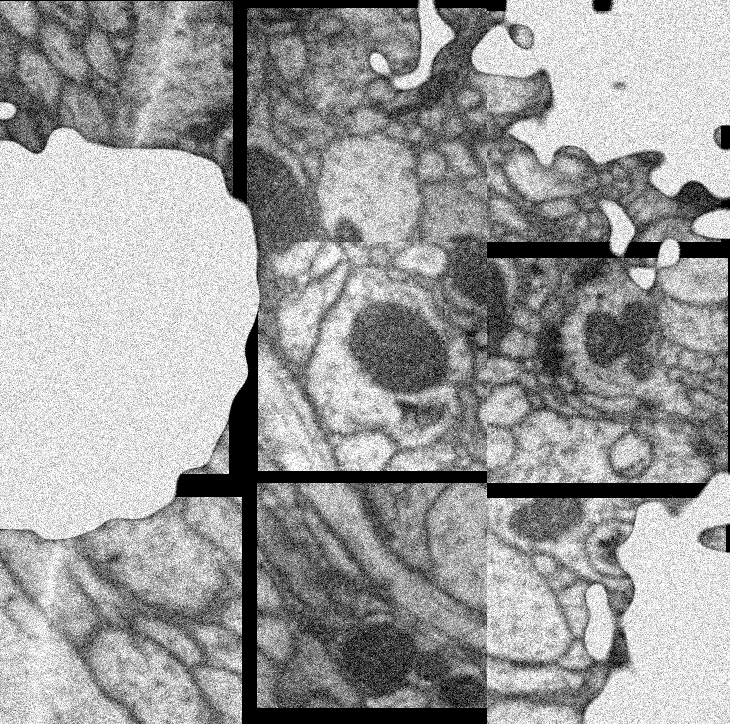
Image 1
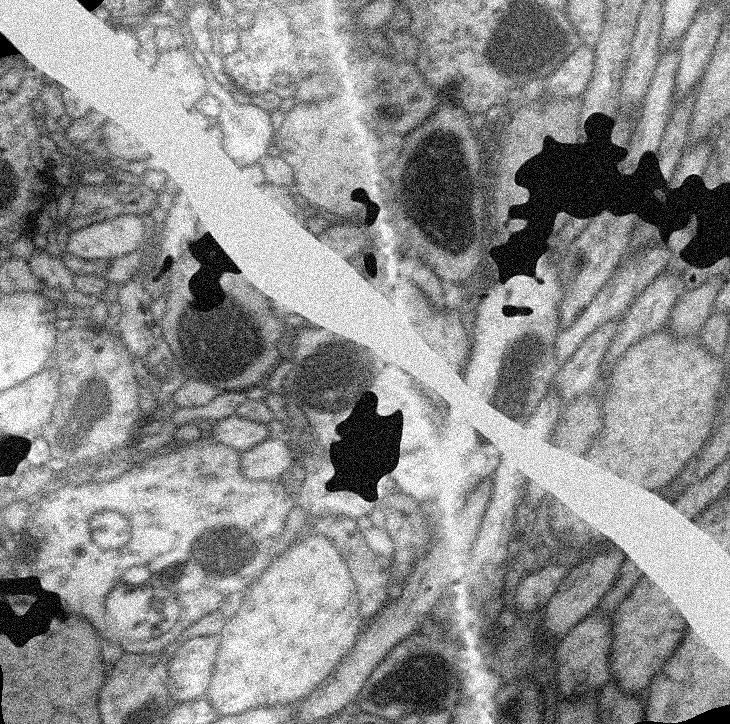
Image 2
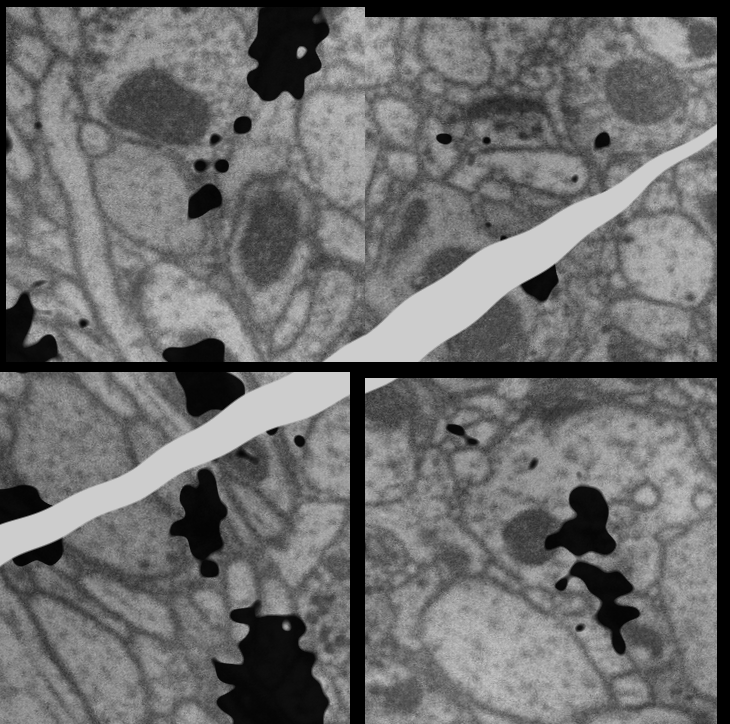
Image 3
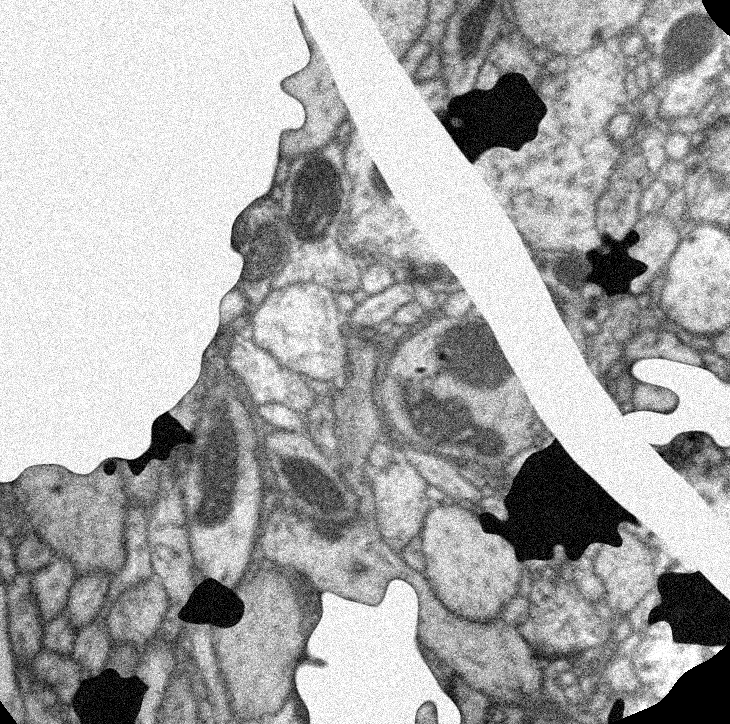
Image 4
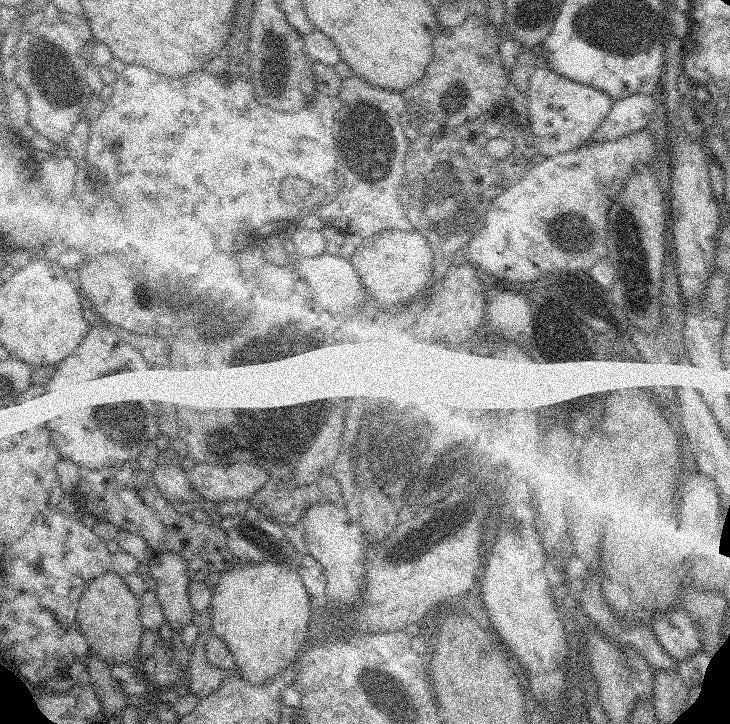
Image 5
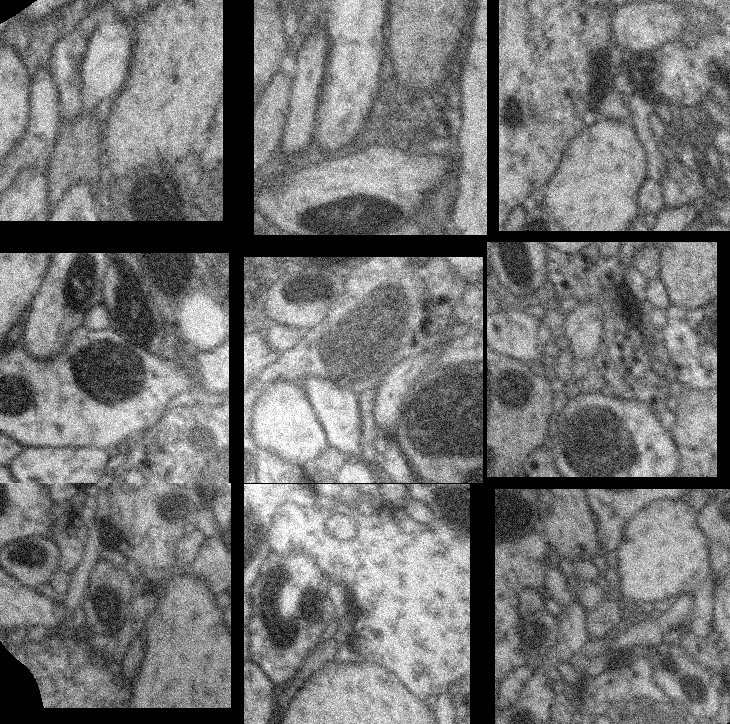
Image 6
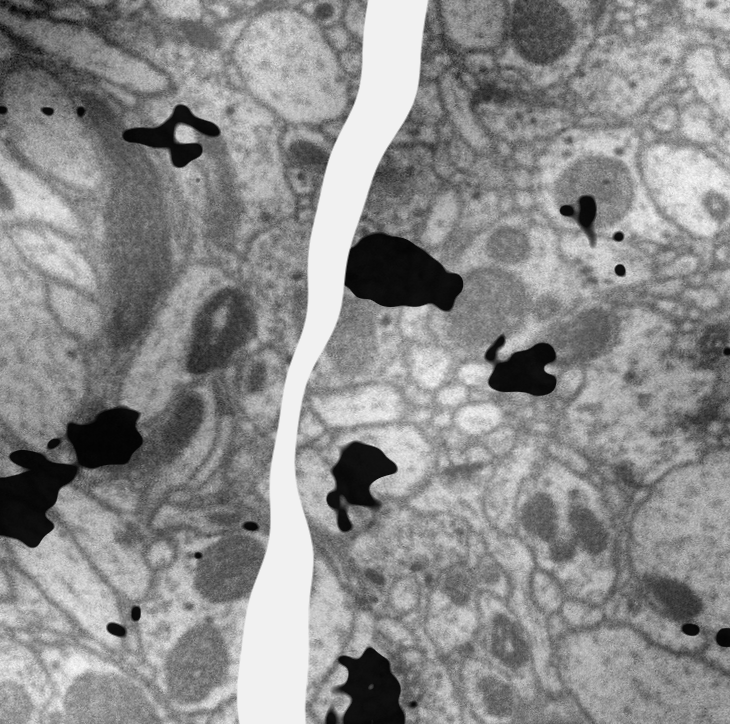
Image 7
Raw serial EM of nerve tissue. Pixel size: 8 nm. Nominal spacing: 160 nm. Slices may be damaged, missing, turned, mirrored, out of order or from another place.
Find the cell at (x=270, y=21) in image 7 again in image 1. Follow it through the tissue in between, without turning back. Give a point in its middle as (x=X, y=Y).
(x=369, y=201)

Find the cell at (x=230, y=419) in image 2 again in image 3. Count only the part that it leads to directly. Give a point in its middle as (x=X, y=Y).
(x=481, y=435)

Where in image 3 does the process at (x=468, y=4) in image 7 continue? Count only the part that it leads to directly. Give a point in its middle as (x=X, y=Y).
(x=451, y=47)

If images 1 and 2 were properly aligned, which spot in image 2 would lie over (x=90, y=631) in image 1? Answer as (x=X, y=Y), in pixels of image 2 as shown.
(x=722, y=526)

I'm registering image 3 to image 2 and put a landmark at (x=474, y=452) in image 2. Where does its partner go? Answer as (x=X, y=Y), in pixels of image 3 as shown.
(x=267, y=487)

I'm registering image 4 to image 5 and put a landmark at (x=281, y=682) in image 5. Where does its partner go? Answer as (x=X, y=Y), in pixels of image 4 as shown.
(x=467, y=653)

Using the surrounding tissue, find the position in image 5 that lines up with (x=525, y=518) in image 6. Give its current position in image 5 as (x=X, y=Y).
(x=171, y=291)

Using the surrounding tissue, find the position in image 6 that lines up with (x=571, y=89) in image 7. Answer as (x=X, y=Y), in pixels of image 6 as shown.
(x=681, y=383)

